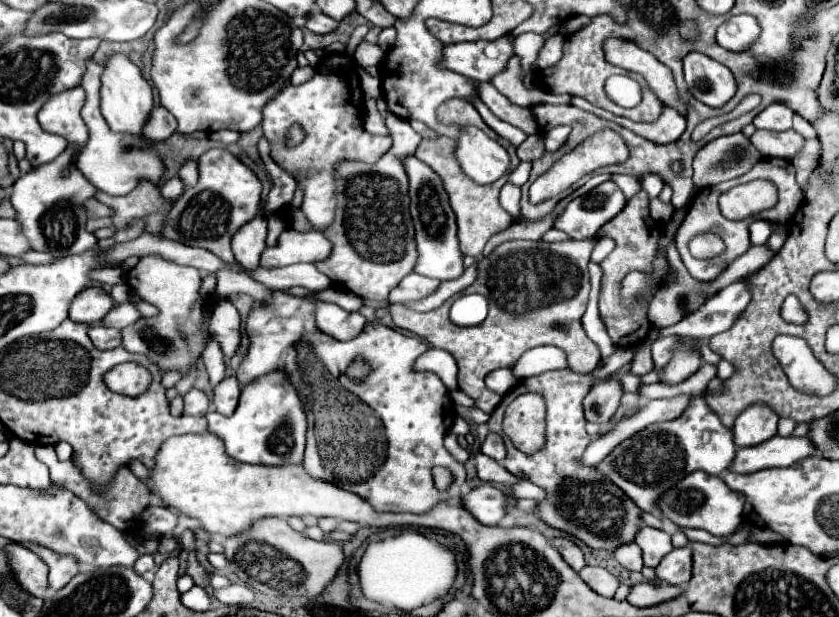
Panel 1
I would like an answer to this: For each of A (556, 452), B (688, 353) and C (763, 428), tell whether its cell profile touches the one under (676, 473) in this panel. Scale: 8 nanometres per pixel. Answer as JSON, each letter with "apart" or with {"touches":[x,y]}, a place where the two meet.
{"A":{"touches":[619,488]},"B":{"touches":[682,380]},"C":{"touches":[733,437]}}

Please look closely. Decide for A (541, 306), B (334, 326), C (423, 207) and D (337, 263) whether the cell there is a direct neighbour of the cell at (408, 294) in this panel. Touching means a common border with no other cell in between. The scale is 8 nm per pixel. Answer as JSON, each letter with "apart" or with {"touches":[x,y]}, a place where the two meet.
{"A":{"touches":[396,302]},"B":"apart","C":{"touches":[426,275]},"D":{"touches":[396,284]}}

